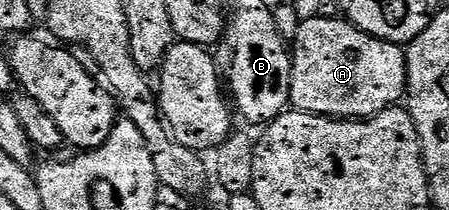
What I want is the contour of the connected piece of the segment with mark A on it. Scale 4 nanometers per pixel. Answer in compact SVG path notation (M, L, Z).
M302 18L297 36L291 40L292 69L289 102L296 110L312 115L326 115L332 119L369 119L389 107L398 106L406 98L407 65L405 51L396 43L376 39L360 31L344 18Z

